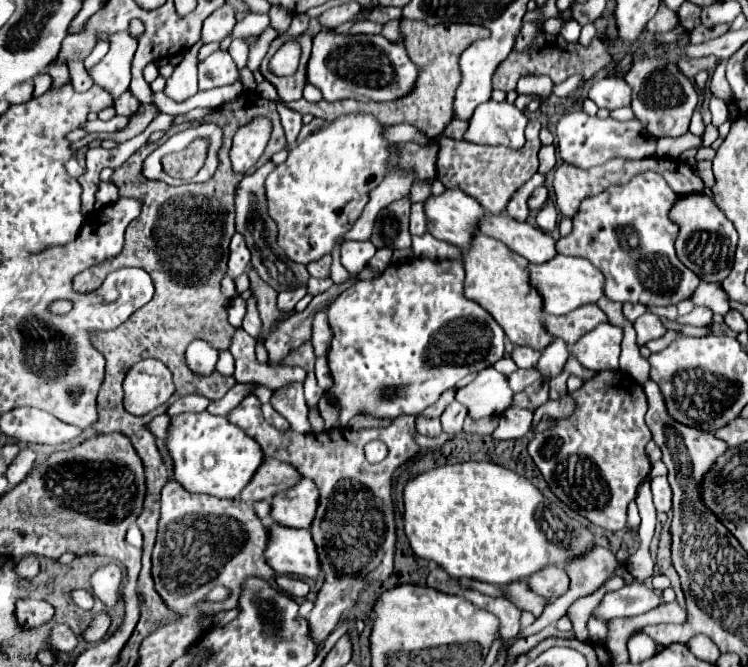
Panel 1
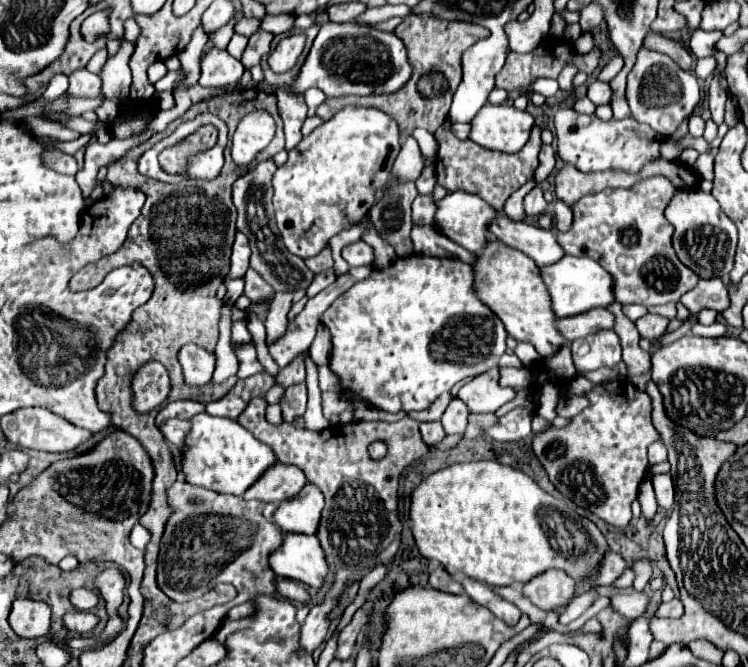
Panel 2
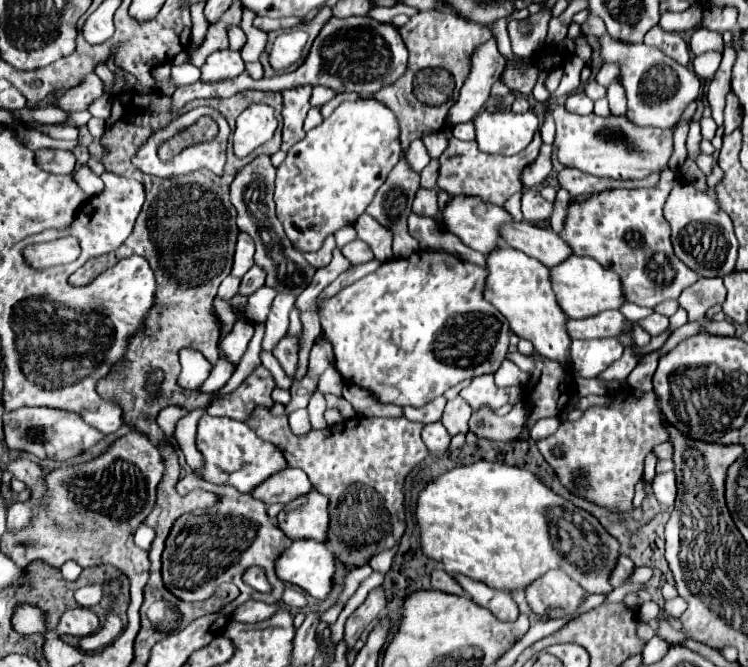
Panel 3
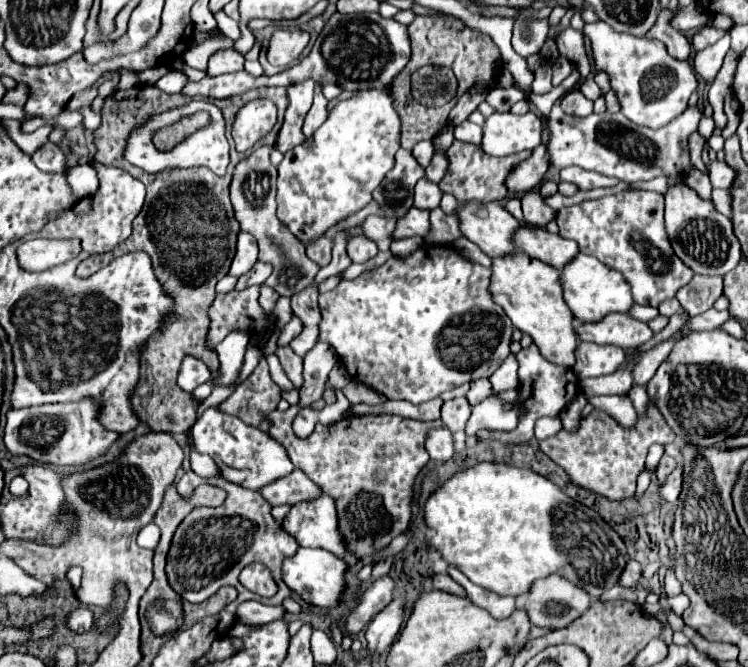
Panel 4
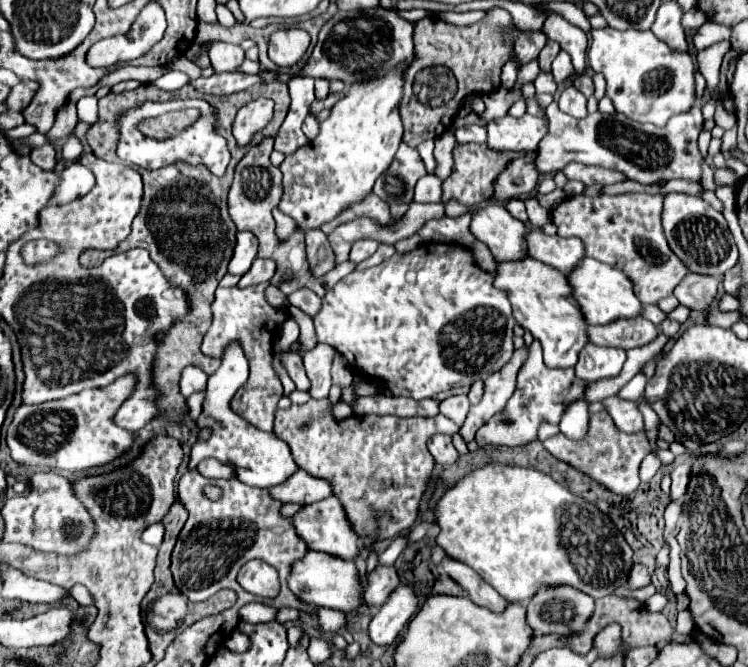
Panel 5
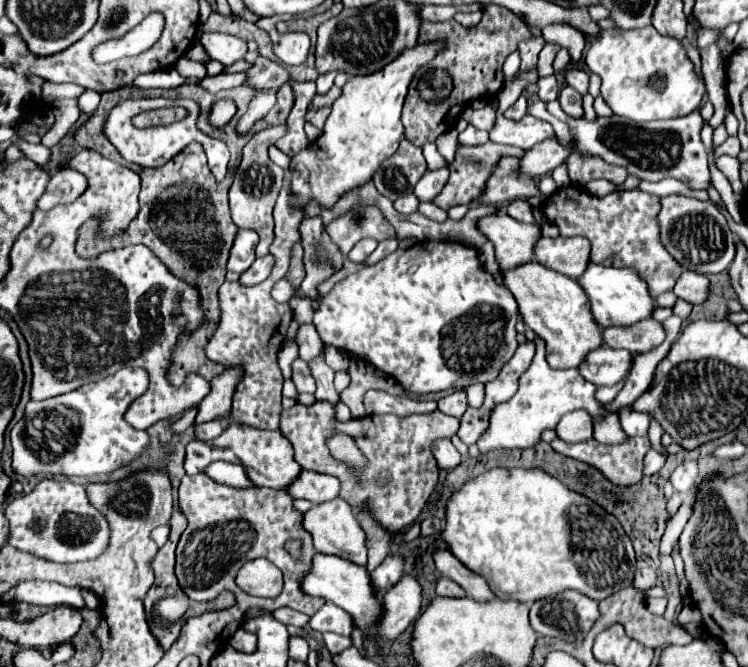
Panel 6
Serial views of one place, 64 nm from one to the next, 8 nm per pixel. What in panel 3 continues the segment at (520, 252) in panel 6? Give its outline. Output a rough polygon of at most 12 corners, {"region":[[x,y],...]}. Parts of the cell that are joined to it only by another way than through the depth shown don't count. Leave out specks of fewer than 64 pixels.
{"region":[[454,196],[444,226],[482,254],[512,222],[502,206]]}

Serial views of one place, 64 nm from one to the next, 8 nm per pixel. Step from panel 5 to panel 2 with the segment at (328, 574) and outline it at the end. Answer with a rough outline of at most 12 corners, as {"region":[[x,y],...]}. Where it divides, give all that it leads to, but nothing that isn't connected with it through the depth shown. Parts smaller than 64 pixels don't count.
{"region":[[286,534],[270,556],[280,578],[320,590],[328,574],[316,536]]}

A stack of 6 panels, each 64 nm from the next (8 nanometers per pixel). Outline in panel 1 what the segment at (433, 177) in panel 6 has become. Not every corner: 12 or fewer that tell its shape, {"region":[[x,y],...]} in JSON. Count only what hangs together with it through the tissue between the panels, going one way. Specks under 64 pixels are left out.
{"region":[[424,202],[412,204],[410,234],[424,234]]}

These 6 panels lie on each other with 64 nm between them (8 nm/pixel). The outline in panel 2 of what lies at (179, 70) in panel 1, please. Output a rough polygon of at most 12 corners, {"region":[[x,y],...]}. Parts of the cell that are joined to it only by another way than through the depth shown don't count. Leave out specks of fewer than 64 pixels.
{"region":[[202,24],[180,54],[186,70],[184,84],[192,86],[200,76],[200,54],[208,36]]}

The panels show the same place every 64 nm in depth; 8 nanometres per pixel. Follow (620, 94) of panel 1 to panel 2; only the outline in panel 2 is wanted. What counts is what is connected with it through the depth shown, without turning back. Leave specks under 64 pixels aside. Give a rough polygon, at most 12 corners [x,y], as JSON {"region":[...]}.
{"region":[[594,80],[588,98],[594,104],[610,104],[612,90],[606,82]]}

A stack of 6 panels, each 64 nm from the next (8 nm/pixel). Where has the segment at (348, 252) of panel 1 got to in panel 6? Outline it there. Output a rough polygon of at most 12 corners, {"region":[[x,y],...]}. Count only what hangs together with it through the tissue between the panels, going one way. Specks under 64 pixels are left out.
{"region":[[362,238],[350,250],[352,262],[364,262],[374,252],[378,242]]}

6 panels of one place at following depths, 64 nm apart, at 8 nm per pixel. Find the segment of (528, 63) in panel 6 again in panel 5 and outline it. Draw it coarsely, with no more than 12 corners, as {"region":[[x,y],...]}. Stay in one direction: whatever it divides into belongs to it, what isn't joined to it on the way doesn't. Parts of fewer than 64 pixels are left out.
{"region":[[522,32],[514,54],[522,64],[538,58],[544,32]]}

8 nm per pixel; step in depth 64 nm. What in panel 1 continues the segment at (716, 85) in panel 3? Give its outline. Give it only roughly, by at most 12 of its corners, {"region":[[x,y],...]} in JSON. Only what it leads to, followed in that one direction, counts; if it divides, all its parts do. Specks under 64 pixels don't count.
{"region":[[712,97],[709,110],[712,124],[720,126],[728,120],[724,100]]}

